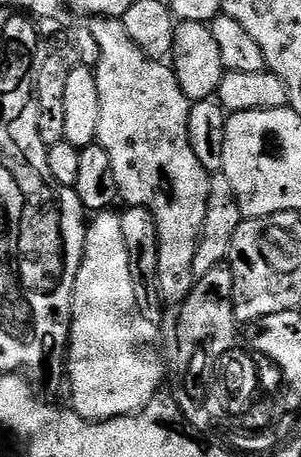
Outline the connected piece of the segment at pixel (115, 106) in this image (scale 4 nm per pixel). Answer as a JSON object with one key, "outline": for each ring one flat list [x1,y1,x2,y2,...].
{"outline":[[95,16,89,21,92,38,100,45,100,62,93,69,96,90,100,90,100,130,96,144,107,151,115,175,118,195,129,207,147,208,156,218,158,245,160,246,160,274,158,285,167,305,181,305,194,287,194,259,198,239,202,237,204,214,208,206,211,173,196,158,190,141,191,100,180,90,173,67,161,60,148,58,128,38,121,19]]}

